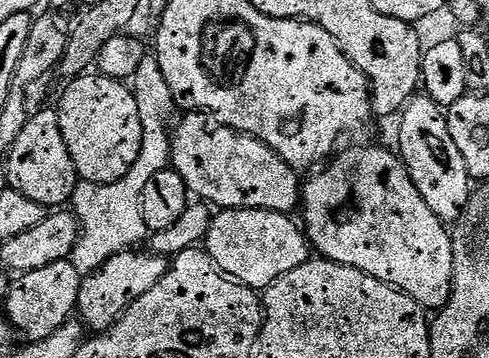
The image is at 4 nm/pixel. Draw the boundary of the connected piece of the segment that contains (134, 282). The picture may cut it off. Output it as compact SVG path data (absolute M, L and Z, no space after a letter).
M131 250L108 258L100 270L82 278L76 309L81 323L91 333L107 332L127 312L132 302L148 294L148 290L152 290L152 286L156 286L169 269L170 260L167 257L157 256L149 250Z

